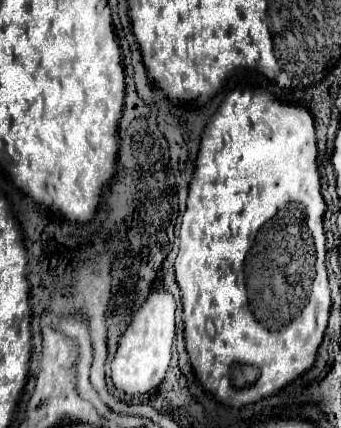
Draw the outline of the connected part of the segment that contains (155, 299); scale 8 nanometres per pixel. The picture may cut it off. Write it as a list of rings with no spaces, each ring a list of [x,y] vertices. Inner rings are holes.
[[[154,288],[142,304],[142,310],[134,314],[134,320],[128,326],[126,334],[120,338],[118,352],[112,360],[112,382],[126,396],[142,396],[154,392],[164,380],[172,358],[174,310],[176,302],[172,294],[168,294],[164,288]]]

